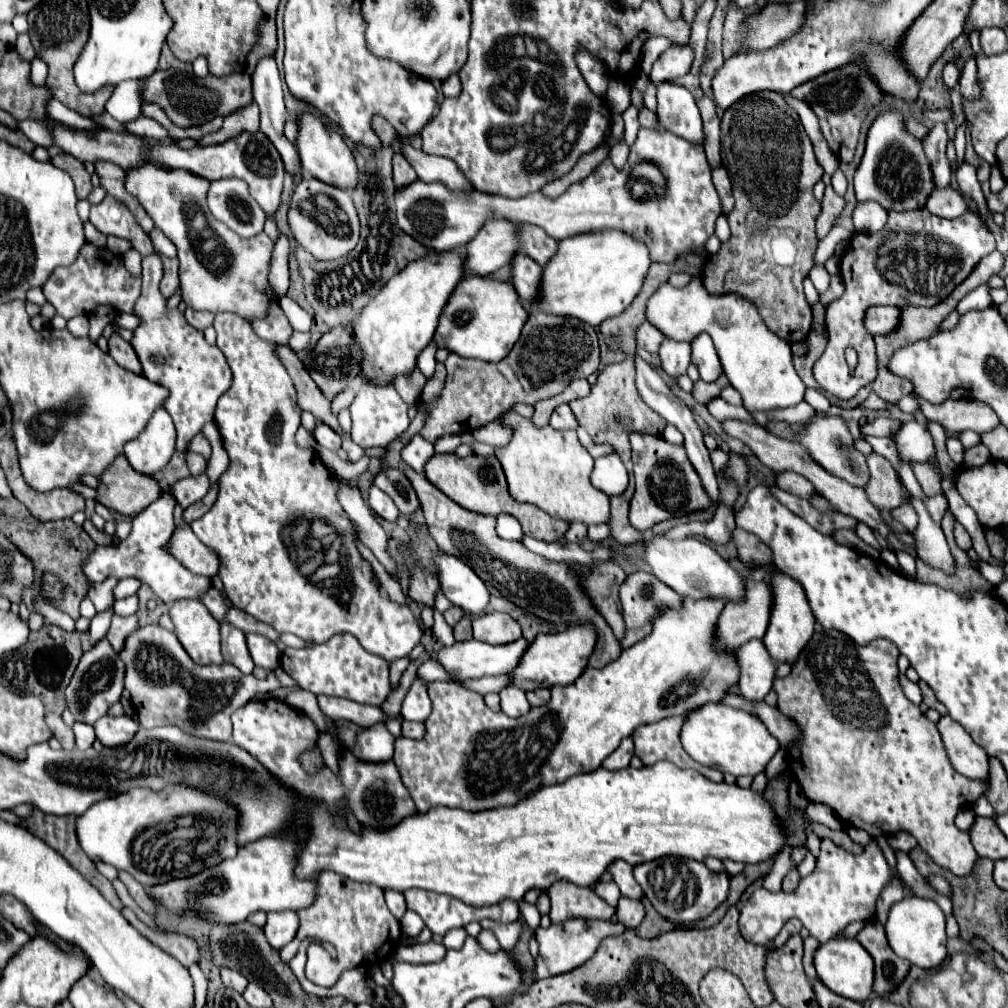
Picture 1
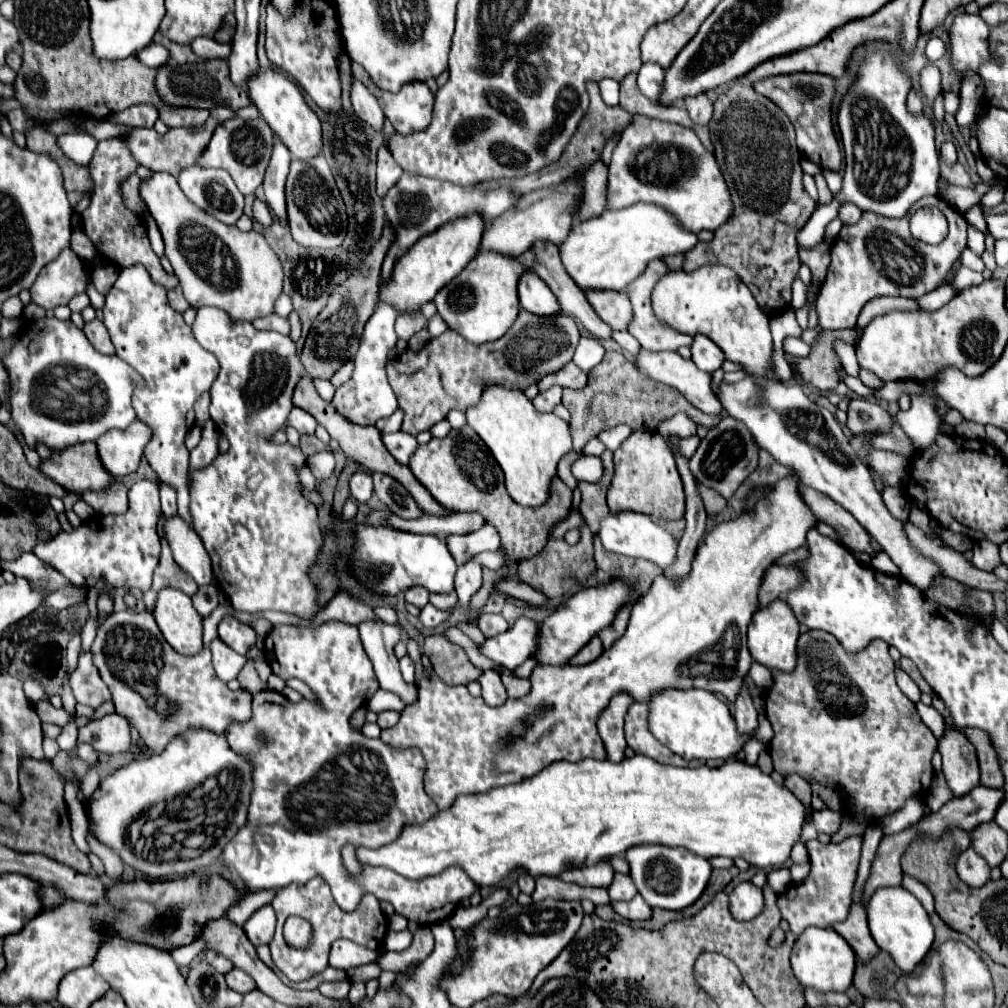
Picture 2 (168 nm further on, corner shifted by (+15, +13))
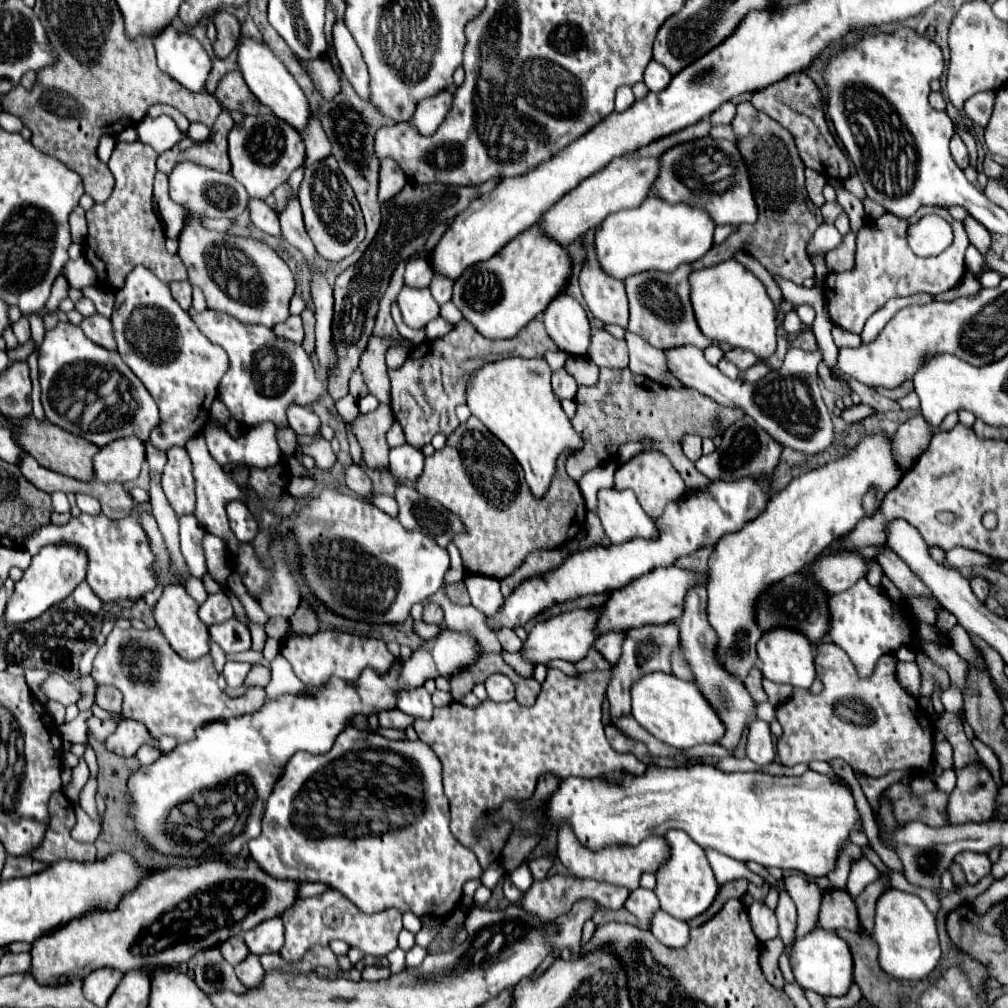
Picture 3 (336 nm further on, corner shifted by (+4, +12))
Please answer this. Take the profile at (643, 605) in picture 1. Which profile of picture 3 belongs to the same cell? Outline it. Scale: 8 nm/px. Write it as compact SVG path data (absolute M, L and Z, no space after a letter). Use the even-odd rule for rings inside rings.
M609 632L609 634L603 634L601 638L597 638L593 646L595 646L611 664L615 664L615 662L619 660L619 656L621 656L625 638L627 638L627 634L623 634L623 632Z

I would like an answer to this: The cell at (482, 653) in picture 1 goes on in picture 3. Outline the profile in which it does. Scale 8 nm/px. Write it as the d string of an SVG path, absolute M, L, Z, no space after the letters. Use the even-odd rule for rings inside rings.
M571 610L571 612L561 612L559 616L539 620L523 642L523 648L521 648L523 660L531 664L547 664L549 660L555 660L555 658L563 658L567 662L577 662L585 658L587 650L595 642L595 636L593 636L595 620L597 616L593 610Z

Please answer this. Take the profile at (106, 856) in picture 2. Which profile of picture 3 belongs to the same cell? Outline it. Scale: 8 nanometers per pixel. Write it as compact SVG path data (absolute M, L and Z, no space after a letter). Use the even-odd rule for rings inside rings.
M91 778L91 780L83 786L83 790L81 790L79 806L83 808L83 812L85 812L89 818L93 818L93 820L101 822L101 816L99 816L97 806L95 806L95 792L97 792L97 780L95 780L95 778Z

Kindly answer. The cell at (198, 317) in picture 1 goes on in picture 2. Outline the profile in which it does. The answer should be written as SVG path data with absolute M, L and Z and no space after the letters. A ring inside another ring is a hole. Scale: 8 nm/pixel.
M174 287L174 289L168 291L168 301L170 301L170 305L172 305L176 311L180 311L180 313L184 313L186 309L190 309L190 305L188 305L188 301L184 299L180 287Z

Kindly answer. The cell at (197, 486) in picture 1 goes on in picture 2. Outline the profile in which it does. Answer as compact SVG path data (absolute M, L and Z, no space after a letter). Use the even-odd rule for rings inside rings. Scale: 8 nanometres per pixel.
M160 485L160 503L162 503L162 515L172 517L176 515L176 489L170 485Z

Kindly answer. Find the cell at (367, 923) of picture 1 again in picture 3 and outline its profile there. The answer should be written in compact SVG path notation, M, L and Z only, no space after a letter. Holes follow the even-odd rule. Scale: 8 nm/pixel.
M327 888L317 898L305 898L297 900L293 906L289 906L281 920L285 924L285 944L281 948L281 958L289 964L299 962L313 946L329 946L331 940L343 940L353 948L359 948L363 954L371 956L385 956L391 950L397 948L397 936L403 928L401 924L401 912L395 910L383 910L375 916L367 916L359 912L339 890Z

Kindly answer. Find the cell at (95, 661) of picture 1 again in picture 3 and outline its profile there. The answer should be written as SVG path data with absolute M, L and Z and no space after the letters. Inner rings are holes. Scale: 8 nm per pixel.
M97 686L95 692L95 704L107 712L121 712L121 704L123 704L123 694L113 688L113 686Z

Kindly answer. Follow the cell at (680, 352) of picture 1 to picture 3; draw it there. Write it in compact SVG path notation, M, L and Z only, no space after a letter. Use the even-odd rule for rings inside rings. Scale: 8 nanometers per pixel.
M681 264L673 272L645 272L639 276L631 276L625 280L627 296L629 296L629 326L627 330L633 334L639 334L643 340L647 340L651 346L659 350L671 350L681 346L697 346L705 350L713 342L707 340L703 334L699 334L699 326L695 324L695 316L691 312L689 302L689 282L687 276L691 272L691 266Z

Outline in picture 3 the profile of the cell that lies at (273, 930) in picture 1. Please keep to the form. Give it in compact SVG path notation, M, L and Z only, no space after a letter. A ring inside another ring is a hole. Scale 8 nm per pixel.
M269 918L261 922L257 928L245 932L245 944L251 954L265 954L265 952L279 952L283 946L283 922L281 918Z

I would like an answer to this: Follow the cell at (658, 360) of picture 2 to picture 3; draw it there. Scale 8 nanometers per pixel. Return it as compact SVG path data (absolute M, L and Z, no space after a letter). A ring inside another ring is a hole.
M627 332L625 342L629 346L629 370L647 380L663 384L665 376L671 374L665 352L651 348L651 344L647 344L641 336L635 336L631 332Z

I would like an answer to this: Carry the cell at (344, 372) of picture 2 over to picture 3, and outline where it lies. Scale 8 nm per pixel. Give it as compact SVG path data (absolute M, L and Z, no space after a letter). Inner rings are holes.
M373 336L359 360L359 370L363 374L363 380L369 392L375 394L379 402L391 404L391 382L387 376L387 364L385 364L387 346L389 346L389 340Z

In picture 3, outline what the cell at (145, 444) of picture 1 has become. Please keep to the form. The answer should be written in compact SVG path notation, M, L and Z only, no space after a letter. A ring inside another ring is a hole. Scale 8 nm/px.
M137 436L113 440L93 460L95 478L101 482L133 482L145 462L145 442Z

